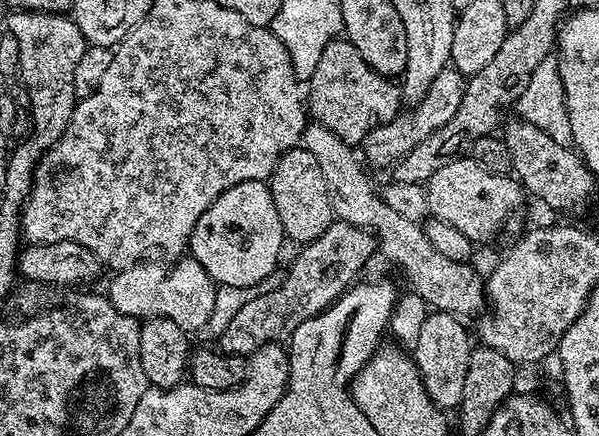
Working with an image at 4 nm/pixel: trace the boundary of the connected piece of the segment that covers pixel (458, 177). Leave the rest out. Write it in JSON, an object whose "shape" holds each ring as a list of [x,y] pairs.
{"shape":[[[471,156],[451,158],[444,168],[436,168],[424,185],[431,215],[460,228],[475,244],[492,241],[524,197],[522,186],[513,177],[494,174]]]}

